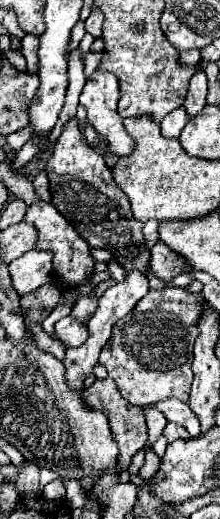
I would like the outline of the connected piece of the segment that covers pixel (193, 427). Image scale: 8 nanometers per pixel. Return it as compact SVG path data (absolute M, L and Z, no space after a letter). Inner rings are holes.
M163 400L163 402L157 404L157 408L165 414L167 422L181 424L191 436L199 436L201 434L199 418L191 412L189 404L183 404L181 400Z

